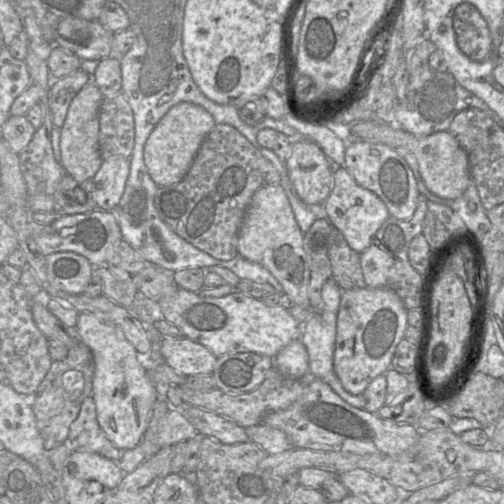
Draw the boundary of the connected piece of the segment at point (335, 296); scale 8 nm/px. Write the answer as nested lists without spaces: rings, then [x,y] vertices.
[[[332,279],[324,283],[321,293],[324,302],[324,310],[322,313],[312,312],[305,323],[300,323],[302,326],[301,341],[305,345],[309,355],[310,377],[323,380],[348,404],[355,408],[363,409],[365,407],[364,397],[362,395],[352,395],[347,392],[342,386],[341,381],[334,370],[334,349],[336,340],[337,314],[342,291],[343,290],[341,290],[340,287]]]

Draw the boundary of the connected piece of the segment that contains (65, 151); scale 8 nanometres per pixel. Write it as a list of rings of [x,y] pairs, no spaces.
[[[87,83],[70,103],[63,126],[60,128],[61,164],[77,181],[92,180],[103,159],[99,150],[99,107],[103,96],[95,84]]]

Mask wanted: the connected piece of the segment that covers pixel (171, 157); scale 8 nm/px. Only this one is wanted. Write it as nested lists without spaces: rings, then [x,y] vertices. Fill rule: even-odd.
[[[181,102],[157,123],[144,147],[144,163],[158,187],[180,182],[188,173],[202,142],[216,125],[213,116],[202,106]]]

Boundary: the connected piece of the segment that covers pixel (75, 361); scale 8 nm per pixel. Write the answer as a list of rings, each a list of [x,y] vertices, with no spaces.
[[[79,341],[70,348],[65,359],[53,361],[37,391],[30,398],[37,427],[44,441],[44,448],[50,450],[67,443],[70,425],[77,418],[83,400],[92,396],[94,357],[90,348]]]

